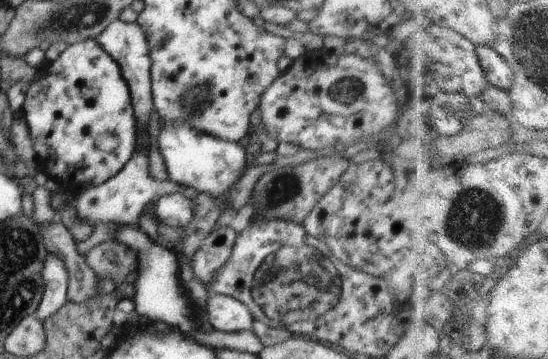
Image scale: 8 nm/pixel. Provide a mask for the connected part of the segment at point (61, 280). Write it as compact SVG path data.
M47 253L41 274L44 289L36 316L43 322L56 313L59 307L64 306L67 301L67 269L63 259L59 255Z

